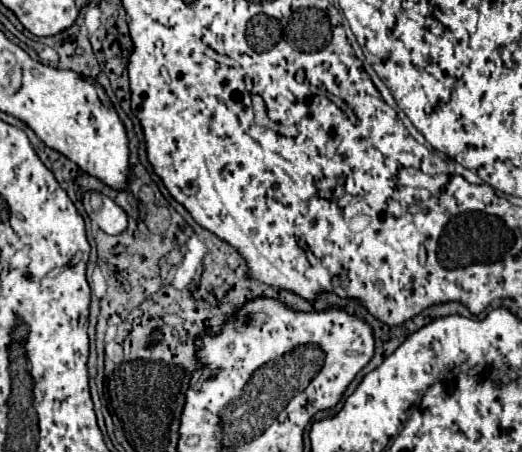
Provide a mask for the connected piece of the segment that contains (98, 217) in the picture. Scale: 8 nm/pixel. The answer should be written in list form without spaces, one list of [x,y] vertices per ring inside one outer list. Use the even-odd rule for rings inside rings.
[[[102,195],[102,201],[104,201],[104,207],[102,207],[98,213],[92,213],[92,211],[86,207],[90,219],[92,219],[104,233],[108,233],[108,235],[118,235],[118,233],[122,233],[122,231],[126,229],[126,225],[128,225],[126,213],[124,213],[110,197]]]

